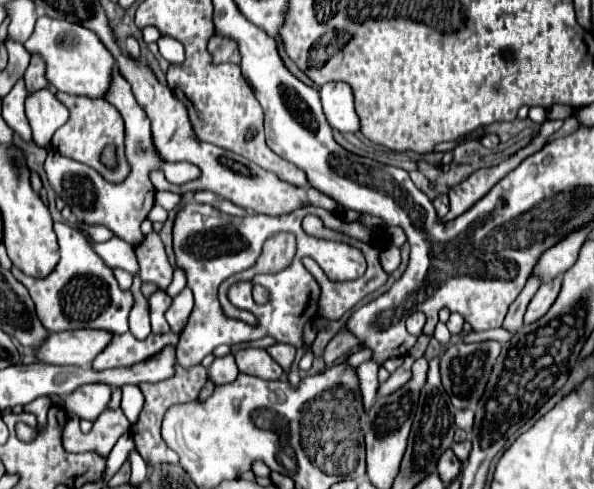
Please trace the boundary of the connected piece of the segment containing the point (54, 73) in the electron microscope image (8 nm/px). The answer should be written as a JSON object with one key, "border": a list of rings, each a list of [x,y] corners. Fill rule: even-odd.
{"border":[[[39,17],[33,35],[25,41],[25,49],[29,53],[39,53],[47,63],[47,79],[51,85],[55,85],[57,91],[65,91],[69,95],[81,95],[89,99],[105,99],[105,91],[111,85],[115,59],[107,51],[107,47],[93,35],[93,31],[87,31],[85,27],[79,27],[75,23],[51,19],[51,17]]]}

